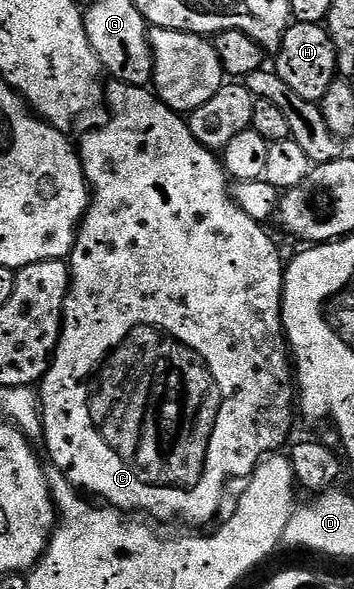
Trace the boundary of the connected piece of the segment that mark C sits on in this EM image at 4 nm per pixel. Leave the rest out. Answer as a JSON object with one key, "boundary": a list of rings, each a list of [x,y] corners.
{"boundary":[[[113,81],[113,82],[112,82],[112,84],[110,84],[110,86],[111,86],[111,87],[110,87],[110,89],[109,89],[109,86],[108,86],[108,89],[107,89],[107,105],[108,105],[108,101],[109,101],[109,109],[110,109],[110,111],[111,111],[111,112],[113,112],[113,118],[111,118],[111,119],[110,119],[110,121],[109,121],[109,122],[107,122],[107,123],[106,123],[106,125],[101,125],[101,126],[99,126],[99,127],[98,127],[98,129],[93,129],[93,130],[91,130],[91,131],[90,131],[90,133],[89,133],[89,134],[87,134],[87,135],[86,135],[86,137],[85,137],[85,138],[83,138],[83,139],[82,139],[82,141],[81,141],[81,145],[80,145],[80,141],[79,141],[79,152],[80,152],[80,155],[81,155],[81,166],[82,166],[82,167],[83,167],[83,171],[84,171],[84,172],[85,172],[85,178],[86,178],[86,179],[88,179],[88,180],[89,180],[89,187],[90,187],[90,190],[91,190],[91,200],[90,200],[90,202],[89,202],[89,210],[88,210],[88,211],[86,211],[86,213],[85,213],[85,218],[83,218],[83,219],[82,219],[82,221],[81,221],[81,228],[80,228],[80,229],[78,229],[78,230],[77,230],[77,238],[76,238],[76,239],[75,239],[75,243],[74,243],[74,244],[73,244],[73,252],[72,252],[72,253],[70,253],[70,254],[69,254],[69,256],[68,256],[68,258],[67,258],[67,260],[68,260],[68,262],[69,262],[69,294],[68,294],[68,295],[67,295],[67,299],[66,299],[66,300],[65,300],[65,314],[64,314],[64,315],[63,315],[63,323],[62,323],[62,324],[61,324],[61,338],[60,338],[60,339],[59,339],[59,343],[58,343],[58,344],[57,344],[57,350],[55,350],[55,351],[54,351],[54,352],[53,352],[53,361],[52,361],[52,362],[51,362],[51,363],[50,363],[50,365],[49,365],[49,370],[48,370],[48,371],[47,371],[47,372],[46,372],[46,373],[45,373],[45,378],[43,378],[43,380],[41,380],[41,382],[40,382],[40,383],[39,383],[39,396],[40,396],[40,398],[41,398],[41,428],[42,428],[42,430],[43,430],[43,442],[44,442],[44,441],[45,441],[45,449],[46,449],[46,451],[47,451],[47,452],[49,452],[49,457],[50,457],[50,459],[51,459],[51,460],[53,460],[53,466],[52,466],[52,468],[53,468],[53,469],[54,469],[54,470],[56,470],[56,472],[59,472],[59,473],[62,473],[62,475],[63,475],[63,476],[65,476],[65,477],[66,477],[66,479],[67,479],[67,480],[69,480],[69,482],[71,482],[71,483],[72,483],[72,484],[73,484],[73,488],[74,488],[74,489],[76,489],[76,490],[78,490],[78,491],[80,491],[80,492],[81,492],[81,493],[82,493],[82,494],[85,494],[85,495],[88,495],[88,496],[89,496],[89,497],[90,497],[90,498],[93,498],[93,499],[96,499],[96,500],[97,500],[97,501],[98,501],[98,502],[101,502],[101,503],[104,503],[104,504],[105,504],[105,505],[106,505],[106,506],[109,506],[109,507],[112,507],[112,508],[114,508],[114,509],[119,509],[119,510],[122,510],[122,511],[124,511],[124,512],[125,512],[125,513],[126,513],[126,514],[129,514],[129,515],[133,515],[133,514],[136,514],[136,512],[135,512],[135,511],[136,511],[136,509],[138,509],[138,511],[139,511],[139,512],[141,512],[141,513],[146,513],[146,515],[145,515],[145,514],[141,514],[141,515],[144,515],[144,516],[145,516],[145,517],[146,517],[146,518],[149,518],[149,517],[158,517],[158,519],[159,519],[159,520],[161,520],[161,521],[173,521],[173,520],[177,520],[177,521],[182,521],[182,523],[183,523],[183,524],[185,524],[185,525],[205,525],[205,524],[207,524],[207,523],[208,523],[208,521],[209,521],[209,520],[211,520],[211,519],[212,519],[212,517],[213,517],[213,516],[215,516],[215,515],[216,515],[216,513],[217,513],[217,512],[219,512],[219,511],[220,511],[220,509],[221,509],[221,500],[223,500],[223,499],[224,499],[224,497],[225,497],[225,484],[227,484],[227,483],[228,483],[228,481],[233,481],[233,480],[235,480],[235,479],[236,479],[236,477],[241,477],[241,478],[240,478],[240,479],[245,479],[245,478],[248,478],[248,477],[249,477],[249,476],[250,476],[250,474],[252,474],[252,472],[253,472],[253,470],[254,470],[254,469],[256,469],[256,468],[257,468],[257,466],[258,466],[258,465],[260,465],[260,464],[261,464],[261,462],[262,462],[262,461],[264,461],[264,460],[265,460],[265,458],[266,458],[266,457],[268,457],[268,456],[270,456],[270,455],[273,455],[273,454],[276,454],[276,453],[277,453],[277,452],[278,452],[278,450],[280,450],[280,449],[277,449],[277,448],[279,448],[279,447],[280,447],[280,445],[281,445],[281,444],[283,444],[283,443],[284,443],[284,441],[285,441],[285,440],[287,440],[287,439],[288,439],[288,437],[289,437],[289,432],[291,432],[291,431],[292,431],[292,429],[293,429],[293,409],[294,409],[294,413],[295,413],[295,365],[294,365],[294,362],[293,362],[293,361],[292,361],[292,360],[291,360],[291,350],[290,350],[290,348],[289,348],[289,343],[288,343],[288,340],[287,340],[287,338],[286,338],[286,335],[285,335],[285,324],[284,324],[284,323],[283,323],[283,322],[282,322],[282,321],[281,321],[281,300],[282,300],[282,299],[283,299],[283,295],[284,295],[284,294],[285,294],[285,270],[286,270],[286,266],[285,266],[285,265],[284,265],[284,264],[282,264],[282,263],[281,263],[281,261],[280,261],[280,251],[279,251],[279,249],[278,249],[278,246],[279,246],[279,245],[278,245],[278,242],[277,242],[277,241],[275,241],[275,242],[273,242],[273,241],[272,241],[272,239],[271,239],[271,238],[269,238],[269,233],[268,233],[268,231],[267,231],[267,230],[265,230],[265,229],[268,229],[268,228],[266,228],[266,226],[265,226],[265,225],[264,225],[264,224],[262,224],[262,222],[260,222],[260,221],[256,221],[256,220],[255,220],[255,219],[251,219],[251,215],[247,215],[247,211],[243,211],[243,207],[239,207],[239,206],[238,206],[238,205],[237,205],[237,201],[236,201],[236,199],[235,199],[235,198],[233,198],[233,194],[232,194],[232,192],[231,192],[231,181],[230,181],[230,178],[229,178],[229,177],[228,177],[228,176],[227,176],[227,174],[226,174],[226,172],[225,172],[225,167],[224,167],[224,164],[222,164],[222,162],[221,162],[221,161],[220,161],[220,160],[219,160],[219,157],[218,157],[218,154],[217,154],[217,153],[216,153],[216,152],[214,152],[214,150],[211,150],[211,149],[205,149],[205,148],[204,148],[204,147],[203,147],[203,143],[199,143],[199,139],[195,139],[195,135],[191,135],[191,131],[190,131],[190,130],[189,130],[189,122],[188,122],[188,120],[186,120],[186,118],[185,118],[185,117],[184,117],[184,116],[182,116],[182,114],[179,114],[179,113],[176,113],[176,112],[175,112],[175,110],[174,110],[174,109],[168,109],[168,108],[167,108],[167,107],[166,107],[166,106],[165,106],[165,105],[164,105],[164,104],[163,104],[163,102],[161,102],[161,98],[160,98],[160,97],[158,97],[158,96],[157,96],[157,94],[156,94],[156,92],[153,92],[153,91],[150,91],[150,90],[149,90],[149,89],[148,89],[148,88],[145,88],[145,87],[142,87],[142,86],[140,86],[140,85],[128,85],[128,84],[127,84],[127,83],[123,83],[123,82],[122,82],[122,81]]]}

